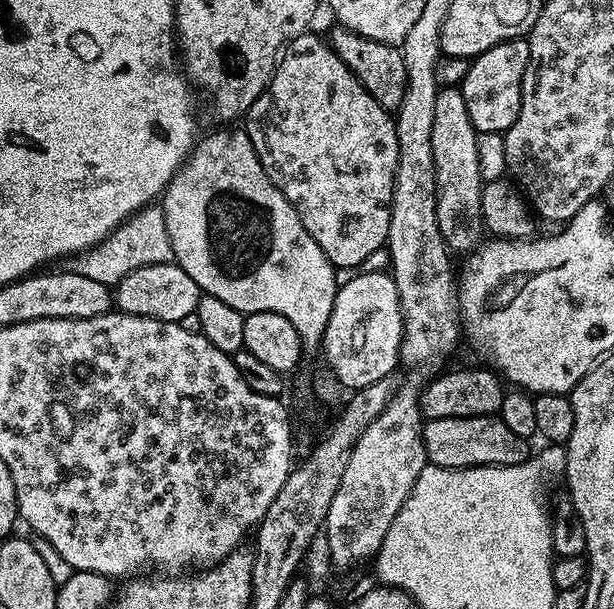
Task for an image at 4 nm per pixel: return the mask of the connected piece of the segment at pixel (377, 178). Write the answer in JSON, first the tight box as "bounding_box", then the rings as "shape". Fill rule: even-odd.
{"bounding_box":[243,33,399,267],"shape":[[[314,33],[297,35],[282,50],[277,66],[273,69],[273,75],[269,78],[269,85],[265,92],[253,102],[249,110],[243,116],[243,128],[250,135],[251,145],[254,146],[255,153],[258,154],[259,161],[266,170],[267,177],[278,187],[283,197],[287,199],[298,213],[302,225],[318,242],[319,248],[330,259],[333,266],[343,267],[358,265],[359,262],[366,260],[371,253],[386,246],[389,238],[389,226],[391,225],[391,209],[393,208],[393,190],[395,189],[395,173],[399,165],[399,137],[397,136],[397,124],[394,116],[371,93],[361,84],[343,65],[343,61],[329,46],[324,38],[321,39]]]}

